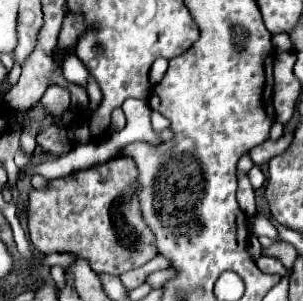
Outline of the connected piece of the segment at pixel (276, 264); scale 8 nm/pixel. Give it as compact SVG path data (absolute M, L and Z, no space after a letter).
M261 255L255 263L263 273L279 273L281 277L285 277L285 273L287 273L283 263L279 259L275 259L275 257L269 257L269 255Z

